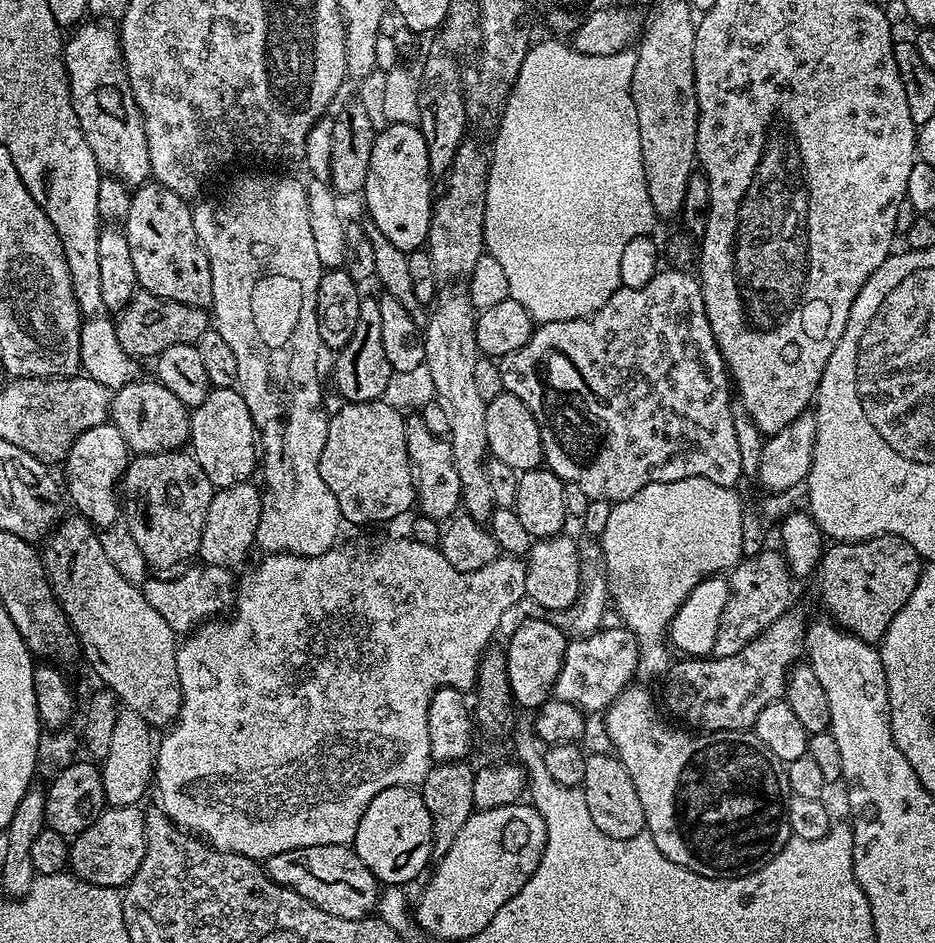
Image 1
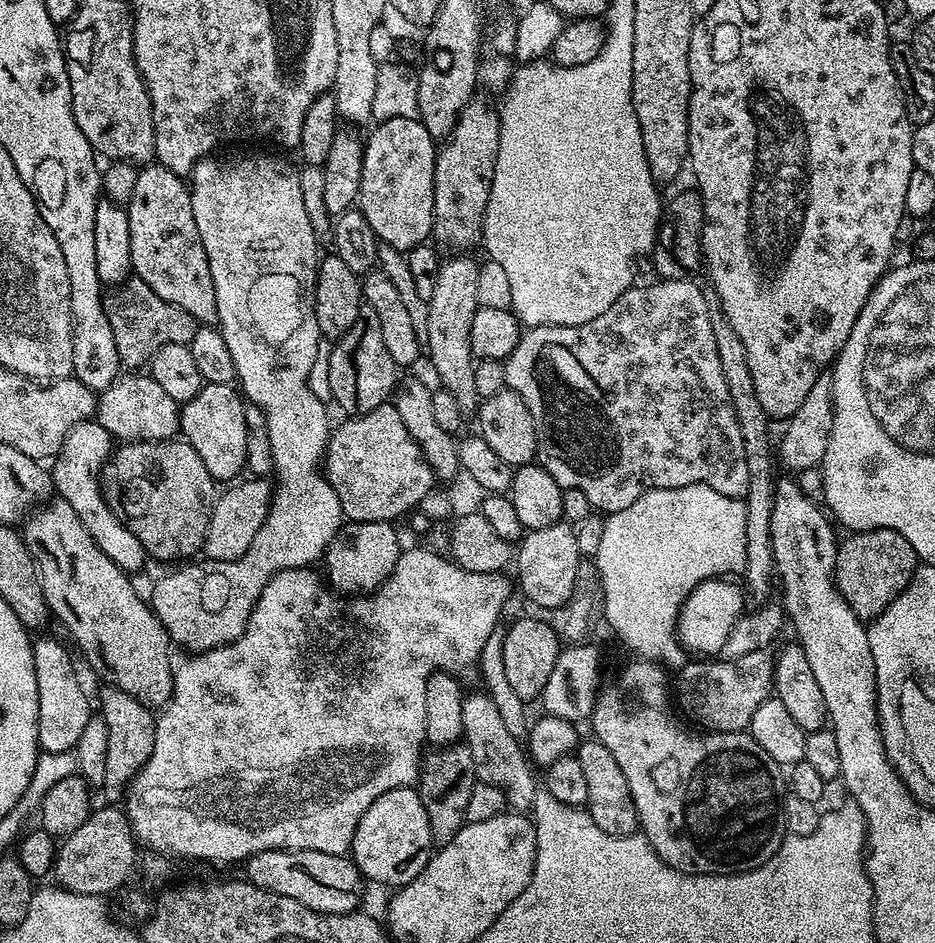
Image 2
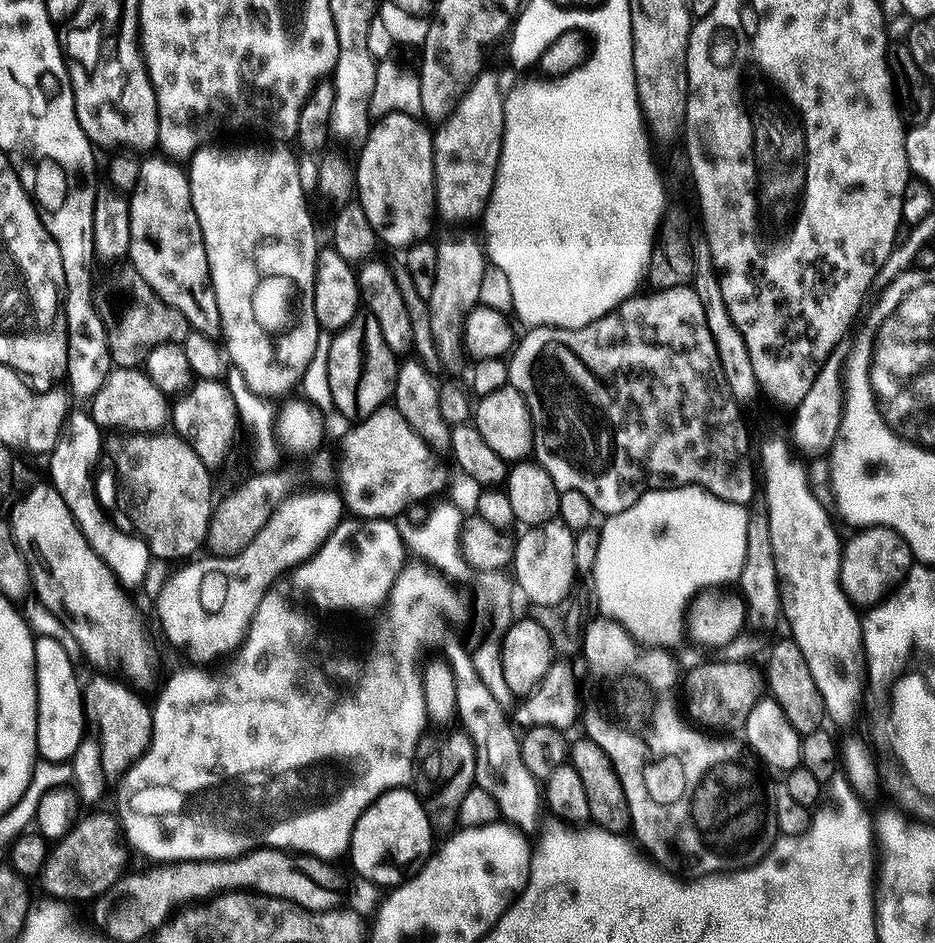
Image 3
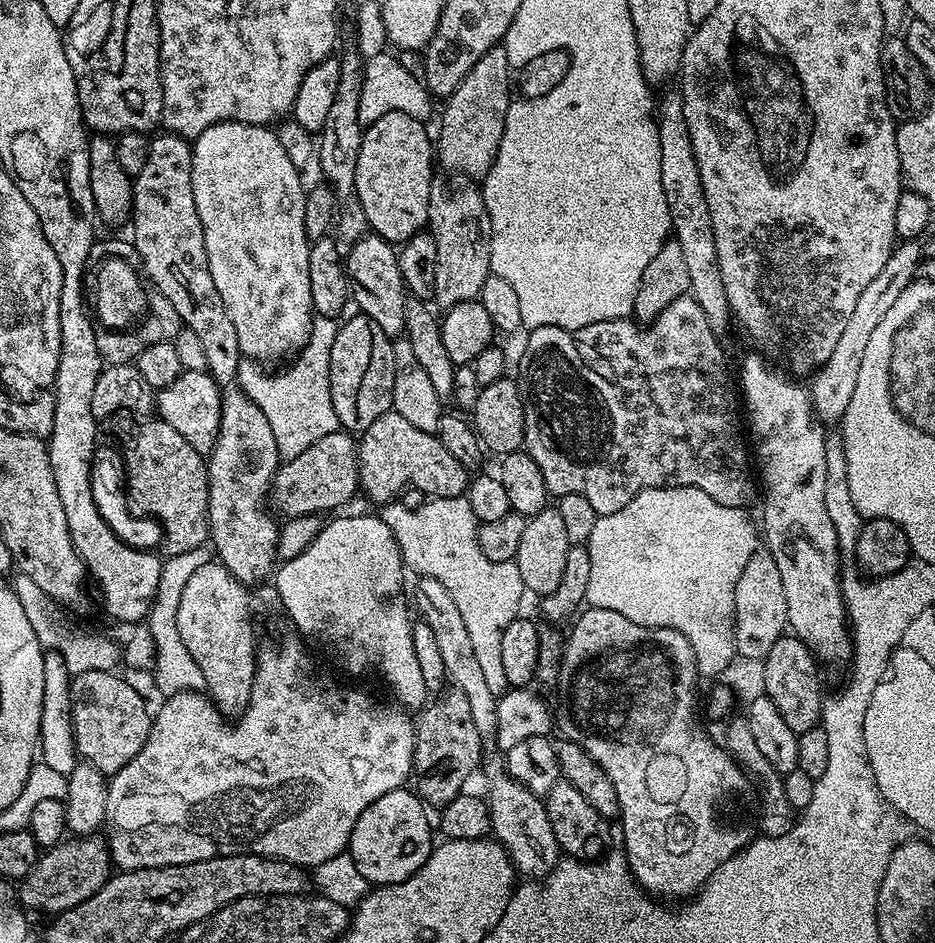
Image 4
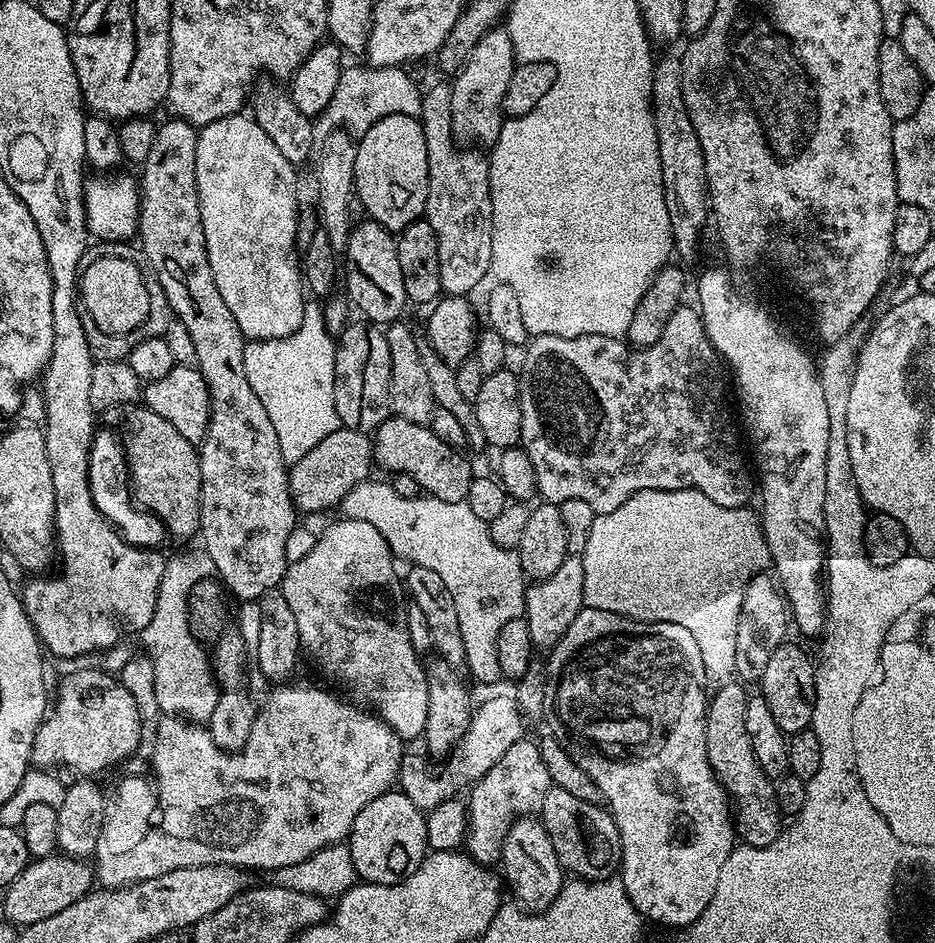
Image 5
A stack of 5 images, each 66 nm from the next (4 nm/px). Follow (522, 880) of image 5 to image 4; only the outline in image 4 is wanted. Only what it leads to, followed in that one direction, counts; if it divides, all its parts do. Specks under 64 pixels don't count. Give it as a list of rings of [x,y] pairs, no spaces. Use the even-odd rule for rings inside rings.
[[[499,755],[496,756],[490,757],[489,760],[487,757],[482,764],[484,780],[488,783],[486,801],[488,811],[491,813],[491,831],[508,852],[512,867],[521,877],[549,876],[555,870],[562,853],[554,838],[554,826],[550,826],[550,818],[543,799],[533,794],[526,785],[513,780],[505,761]]]

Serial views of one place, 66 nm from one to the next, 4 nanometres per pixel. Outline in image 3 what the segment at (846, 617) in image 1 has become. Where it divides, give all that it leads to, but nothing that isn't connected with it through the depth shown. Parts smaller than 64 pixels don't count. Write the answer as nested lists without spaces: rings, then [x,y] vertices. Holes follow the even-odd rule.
[[[861,528],[843,541],[838,579],[848,599],[857,606],[871,606],[895,589],[914,567],[906,538],[893,528]]]

